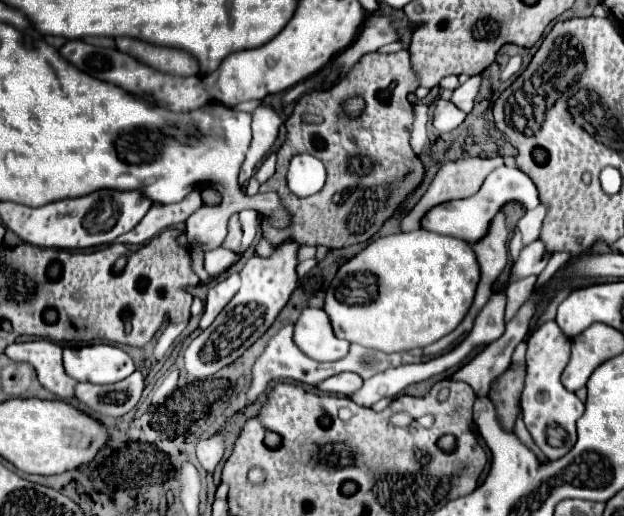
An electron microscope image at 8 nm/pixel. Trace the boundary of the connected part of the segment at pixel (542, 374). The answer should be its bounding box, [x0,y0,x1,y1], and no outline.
[521,320,585,460]

